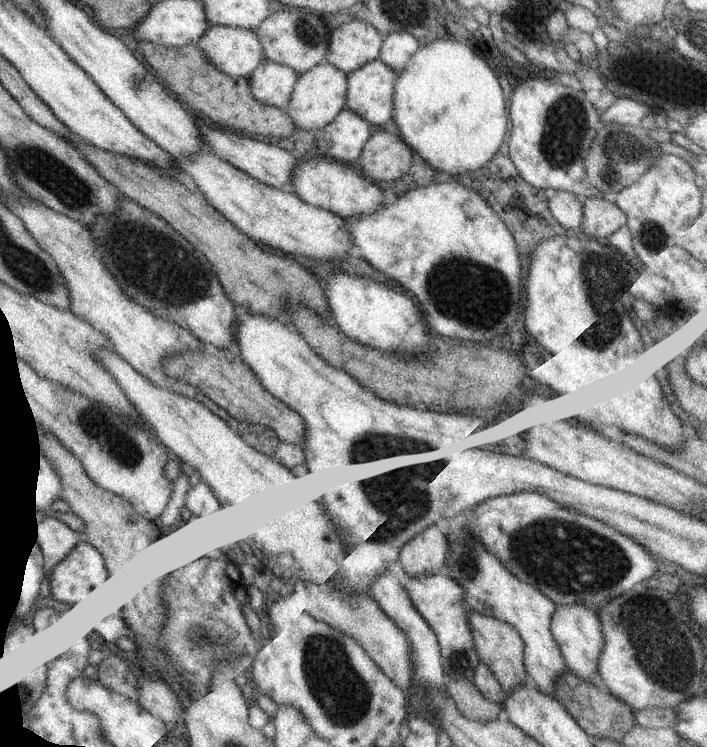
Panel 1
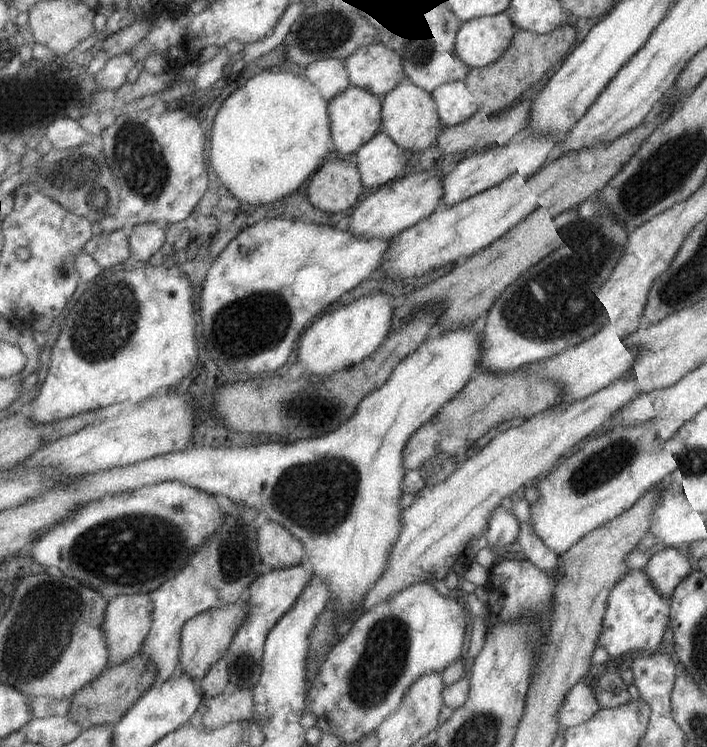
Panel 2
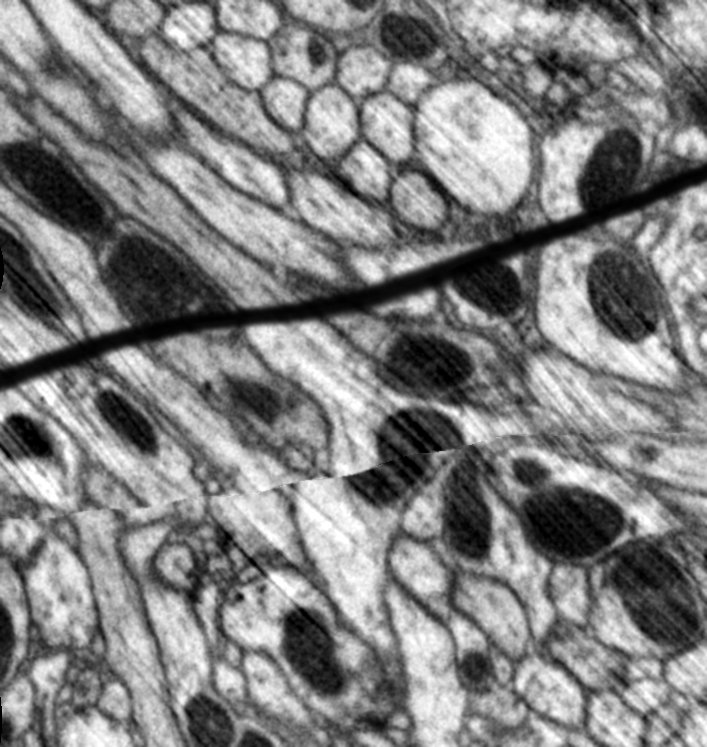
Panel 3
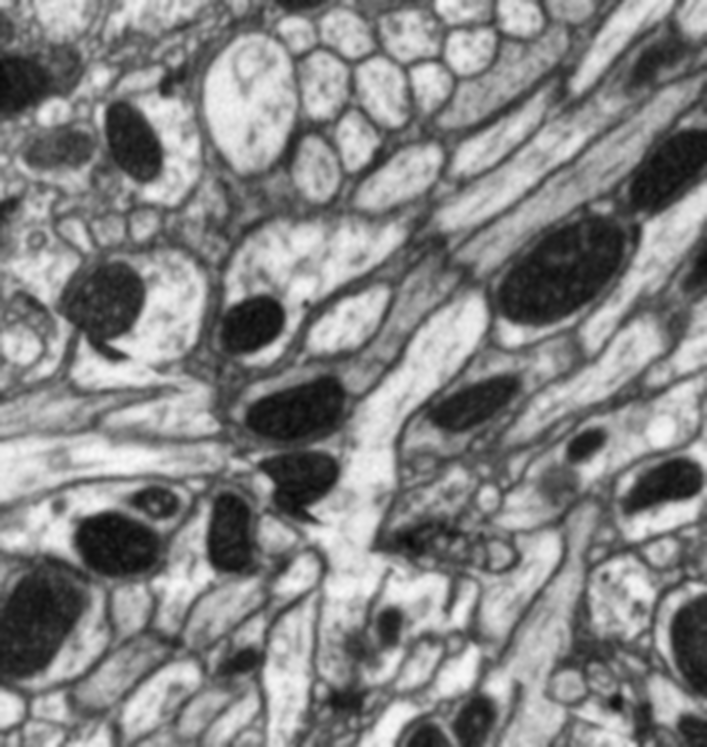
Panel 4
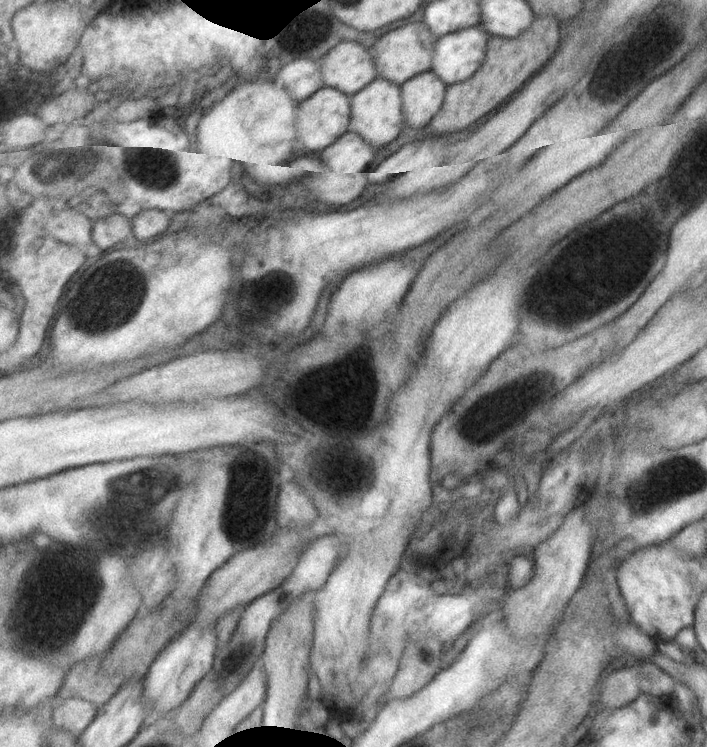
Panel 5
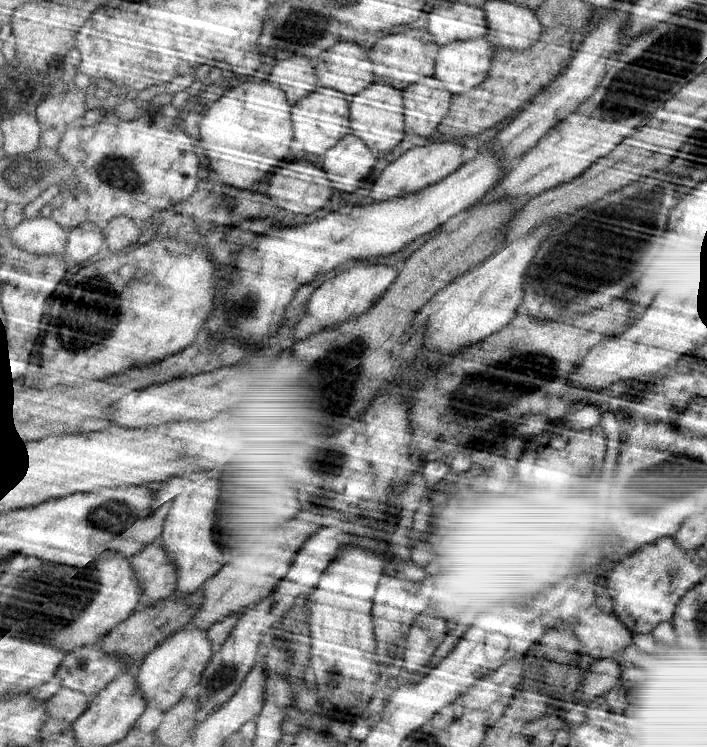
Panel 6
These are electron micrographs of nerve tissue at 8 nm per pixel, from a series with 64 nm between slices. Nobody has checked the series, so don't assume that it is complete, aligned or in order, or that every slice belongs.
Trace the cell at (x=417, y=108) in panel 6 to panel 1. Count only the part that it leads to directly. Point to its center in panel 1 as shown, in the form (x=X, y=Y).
(x=272, y=85)

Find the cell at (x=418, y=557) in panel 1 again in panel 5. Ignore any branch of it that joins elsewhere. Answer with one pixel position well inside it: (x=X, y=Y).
(x=298, y=508)

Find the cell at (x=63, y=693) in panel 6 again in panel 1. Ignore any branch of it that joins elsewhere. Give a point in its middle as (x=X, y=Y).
(x=645, y=743)

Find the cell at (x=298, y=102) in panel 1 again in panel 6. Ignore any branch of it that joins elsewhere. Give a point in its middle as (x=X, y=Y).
(x=378, y=117)

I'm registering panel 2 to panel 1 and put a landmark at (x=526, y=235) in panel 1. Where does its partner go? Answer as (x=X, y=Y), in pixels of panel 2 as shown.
(x=190, y=272)

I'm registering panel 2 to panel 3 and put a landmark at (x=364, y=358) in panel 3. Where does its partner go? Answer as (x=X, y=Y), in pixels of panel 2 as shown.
(x=374, y=394)

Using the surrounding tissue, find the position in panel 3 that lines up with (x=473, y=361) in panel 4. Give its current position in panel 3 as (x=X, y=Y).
(x=247, y=346)

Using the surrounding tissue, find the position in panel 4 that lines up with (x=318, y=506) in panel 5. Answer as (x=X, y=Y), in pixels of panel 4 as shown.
(x=297, y=525)

